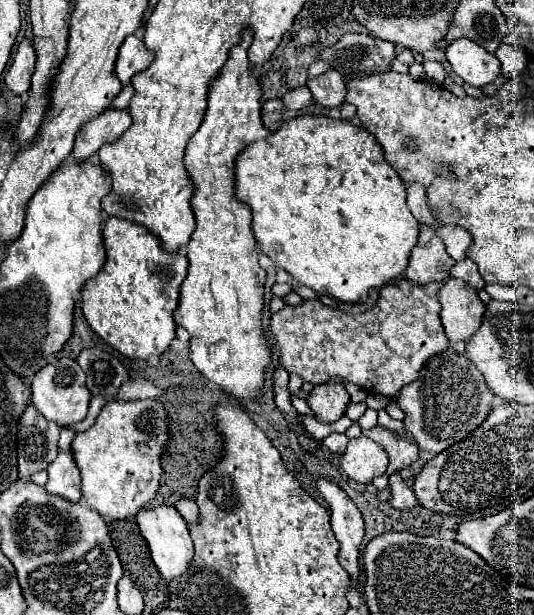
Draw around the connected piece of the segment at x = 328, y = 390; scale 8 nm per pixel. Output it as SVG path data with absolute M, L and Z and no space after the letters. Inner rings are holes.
M344 384L314 386L312 394L308 396L308 406L314 410L320 422L334 422L340 416L344 416L348 402L350 394L346 392Z

